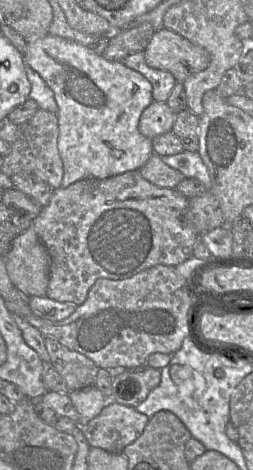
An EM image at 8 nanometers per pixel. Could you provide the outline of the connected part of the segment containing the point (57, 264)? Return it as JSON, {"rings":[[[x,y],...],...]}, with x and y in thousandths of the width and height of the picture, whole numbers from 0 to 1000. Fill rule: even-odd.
{"rings":[[[549,362],[502,364],[411,381],[320,381],[261,400],[237,398],[209,404],[194,432],[166,440],[158,453],[123,474],[123,481],[134,483],[146,502],[198,543],[194,602],[178,630],[229,643],[281,643],[312,651],[332,645],[356,613],[391,591],[443,596],[502,594],[617,564],[696,566],[751,551],[763,545],[767,523],[791,511],[791,496],[735,466],[743,438],[747,423],[723,413],[696,402],[640,400],[593,389],[561,377]]]}

